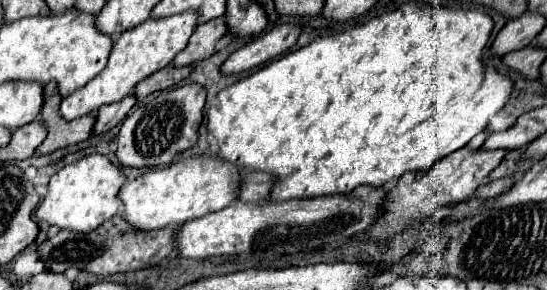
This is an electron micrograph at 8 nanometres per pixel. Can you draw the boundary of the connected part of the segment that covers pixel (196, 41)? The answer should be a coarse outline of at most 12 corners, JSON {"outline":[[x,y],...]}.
{"outline":[[223,17],[197,25],[171,65],[185,67],[211,57],[225,33]]}

